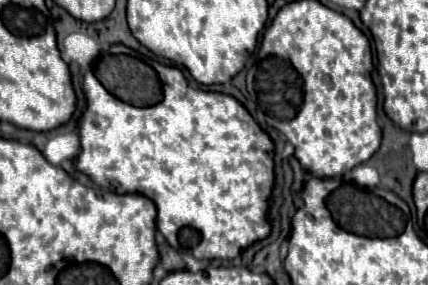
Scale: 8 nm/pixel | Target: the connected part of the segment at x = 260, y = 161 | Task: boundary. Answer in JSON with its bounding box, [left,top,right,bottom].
[76,55,274,261]

